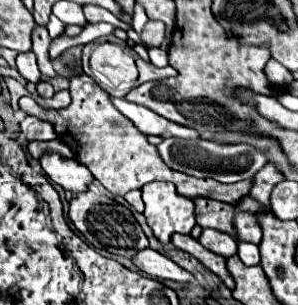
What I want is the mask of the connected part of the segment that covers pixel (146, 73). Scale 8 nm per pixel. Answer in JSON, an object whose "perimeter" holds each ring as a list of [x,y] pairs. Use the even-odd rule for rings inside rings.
{"perimeter":[[[137,57],[136,65],[138,68],[139,76],[135,80],[135,86],[143,84],[143,82],[149,82],[149,80],[163,80],[163,78],[169,78],[169,76],[175,76],[175,70],[171,66],[165,66],[165,68],[157,68],[153,66],[151,62],[143,62],[143,59]]]}

